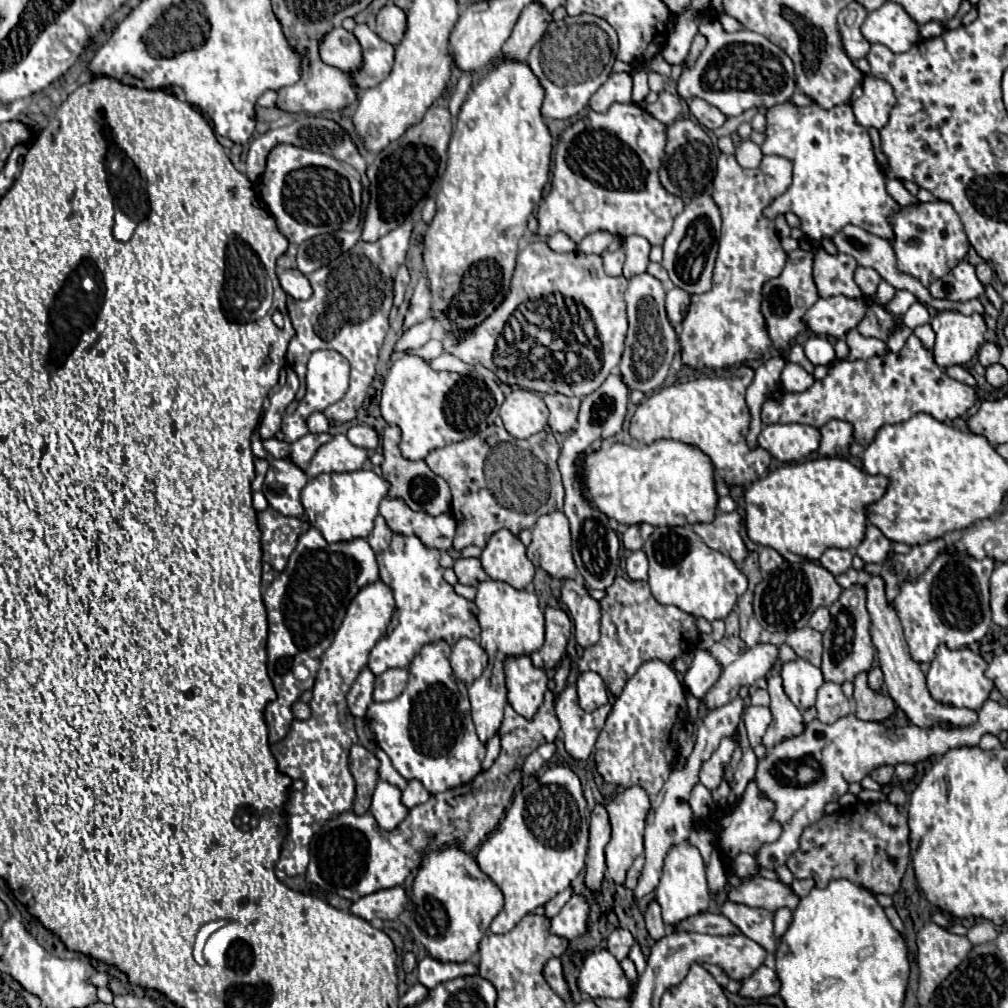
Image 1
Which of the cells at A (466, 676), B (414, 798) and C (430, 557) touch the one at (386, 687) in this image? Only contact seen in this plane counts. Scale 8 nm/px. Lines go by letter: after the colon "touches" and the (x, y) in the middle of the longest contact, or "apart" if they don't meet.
A: apart
B: apart
C: touches (391, 667)

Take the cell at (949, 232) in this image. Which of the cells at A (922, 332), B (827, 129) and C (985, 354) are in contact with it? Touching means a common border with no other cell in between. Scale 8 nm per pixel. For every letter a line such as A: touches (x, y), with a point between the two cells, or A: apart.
A: apart
B: touches (890, 223)
C: apart

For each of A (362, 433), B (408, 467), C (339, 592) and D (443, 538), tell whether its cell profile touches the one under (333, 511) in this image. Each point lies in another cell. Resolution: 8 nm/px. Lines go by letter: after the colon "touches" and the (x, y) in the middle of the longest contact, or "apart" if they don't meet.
A: apart
B: touches (387, 481)
C: touches (336, 541)
D: touches (379, 504)

